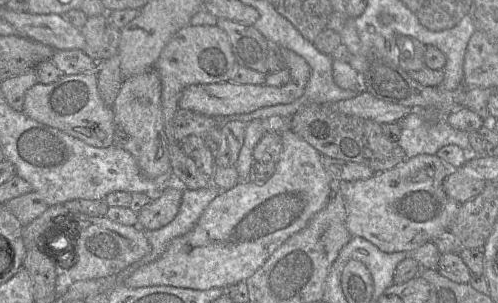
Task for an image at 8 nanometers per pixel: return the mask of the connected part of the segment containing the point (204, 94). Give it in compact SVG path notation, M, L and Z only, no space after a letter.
M278 47L285 67L290 72L290 80L281 87L268 86L264 84L235 84L231 81L193 84L187 86L178 101L178 108L188 109L206 116L226 117L233 114L251 113L259 108L278 104L288 104L300 98L306 87L311 74L311 68L306 60L294 51Z

